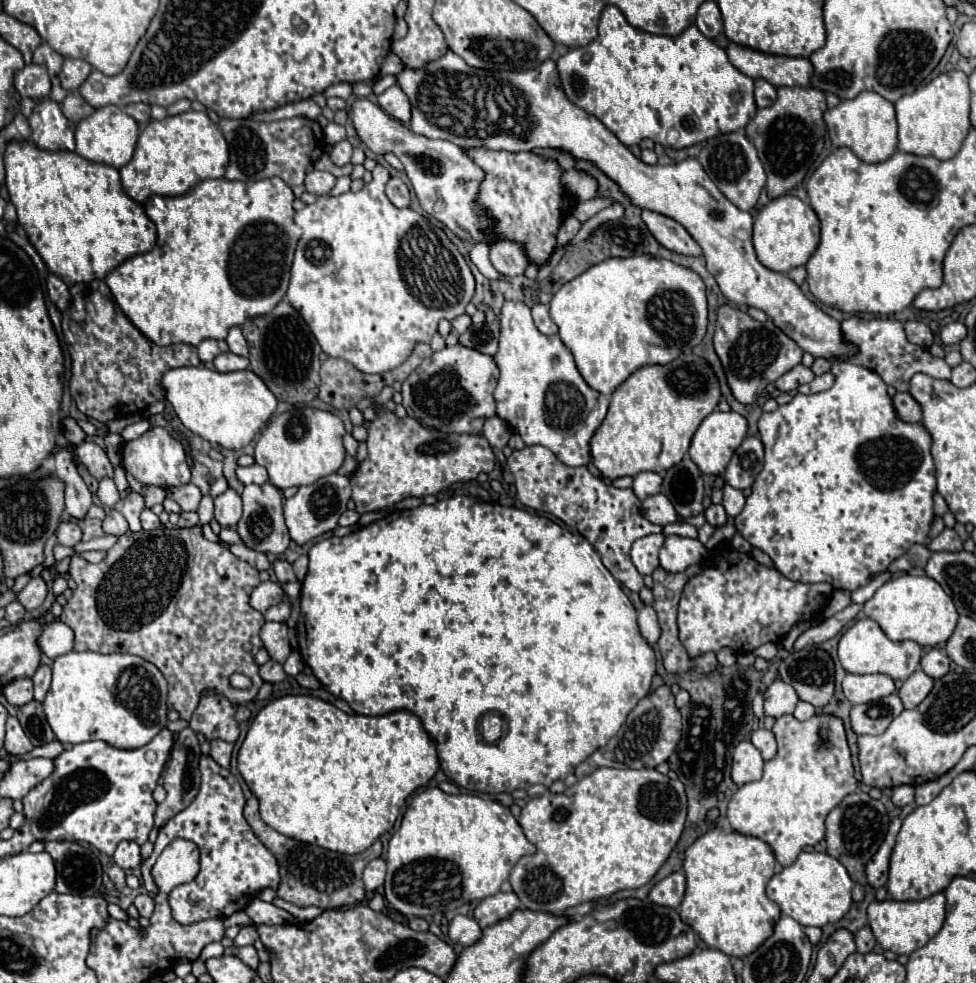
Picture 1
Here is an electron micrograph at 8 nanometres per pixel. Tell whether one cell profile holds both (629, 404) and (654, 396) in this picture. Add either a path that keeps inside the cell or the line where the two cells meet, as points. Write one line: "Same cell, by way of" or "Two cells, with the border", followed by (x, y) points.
Same cell, by way of (642, 410)

